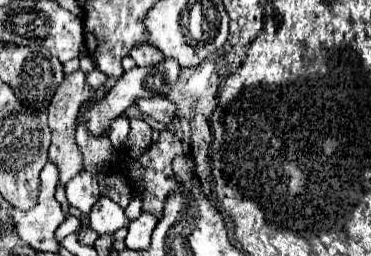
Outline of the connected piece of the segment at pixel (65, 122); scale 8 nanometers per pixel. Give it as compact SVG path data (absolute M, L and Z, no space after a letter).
M77 70L73 74L65 74L63 82L59 84L51 104L49 104L49 130L51 130L51 148L49 148L49 162L53 162L59 168L59 184L65 186L73 176L77 176L83 168L81 152L75 144L75 124L77 124L77 112L83 100L89 100L95 90L87 84L85 72Z

